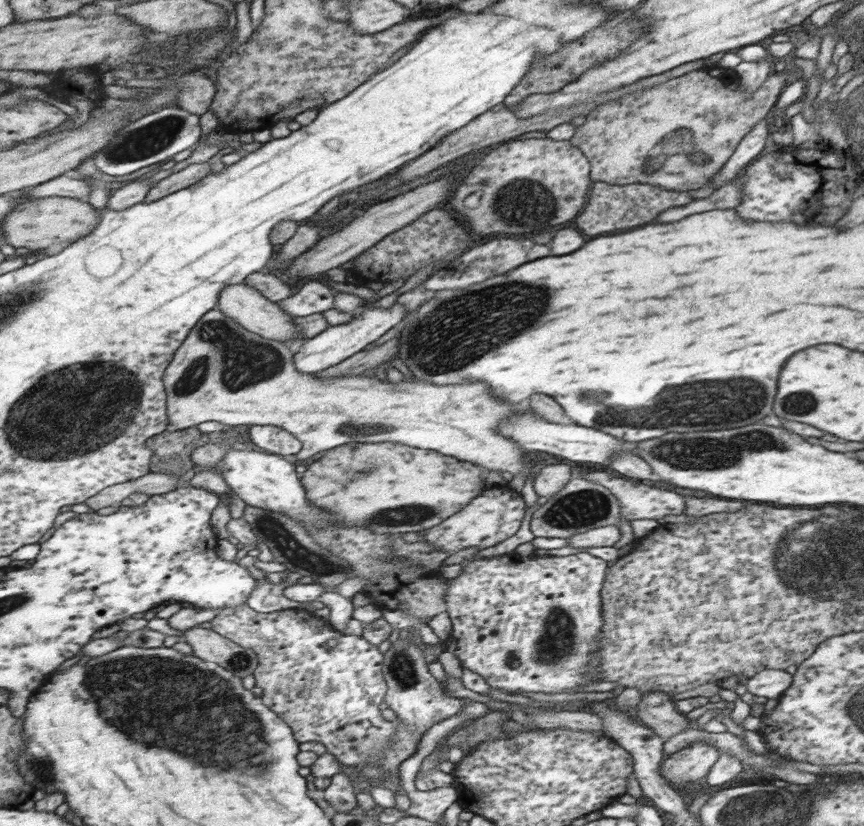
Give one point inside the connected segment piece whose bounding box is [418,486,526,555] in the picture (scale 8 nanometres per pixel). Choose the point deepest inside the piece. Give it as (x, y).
(494, 515)

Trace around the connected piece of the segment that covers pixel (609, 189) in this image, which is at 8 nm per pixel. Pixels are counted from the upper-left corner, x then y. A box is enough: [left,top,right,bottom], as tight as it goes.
[574,182,715,236]

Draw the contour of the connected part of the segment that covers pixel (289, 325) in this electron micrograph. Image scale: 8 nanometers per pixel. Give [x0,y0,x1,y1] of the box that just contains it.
[218,282,303,346]

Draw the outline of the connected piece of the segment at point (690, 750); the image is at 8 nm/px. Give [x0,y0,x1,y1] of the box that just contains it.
[660,741,718,789]

